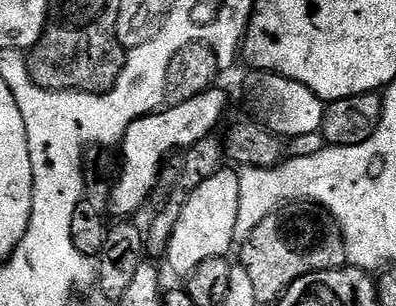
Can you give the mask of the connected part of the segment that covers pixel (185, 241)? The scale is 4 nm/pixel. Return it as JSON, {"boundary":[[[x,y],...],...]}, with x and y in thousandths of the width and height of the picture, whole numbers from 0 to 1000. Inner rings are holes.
{"boundary":[[[561,549],[553,562],[543,562],[543,575],[533,575],[525,588],[513,588],[513,601],[503,601],[490,624],[477,627],[465,657],[457,660],[457,703],[442,732],[442,758],[434,761],[434,778],[427,788],[427,824],[422,833],[422,859],[427,856],[429,876],[457,905],[457,915],[475,912],[477,899],[487,895],[492,882],[513,863],[513,850],[571,840],[571,833],[581,827],[576,817],[583,814],[586,804],[591,814],[593,794],[598,791],[598,775],[593,771],[593,719],[604,719],[604,588],[609,575],[596,552],[588,552],[591,559],[578,552],[588,549]]]}

